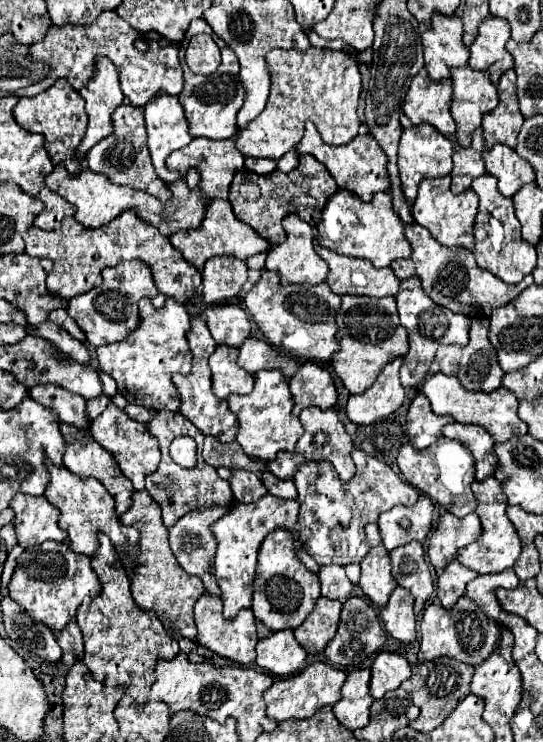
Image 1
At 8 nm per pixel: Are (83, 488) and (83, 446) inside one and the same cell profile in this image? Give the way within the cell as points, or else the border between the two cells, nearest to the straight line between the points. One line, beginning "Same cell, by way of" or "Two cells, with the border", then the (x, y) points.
Two cells, with the border (65, 466), (69, 468), (69, 471), (77, 475), (97, 479), (115, 499), (116, 512), (120, 516)

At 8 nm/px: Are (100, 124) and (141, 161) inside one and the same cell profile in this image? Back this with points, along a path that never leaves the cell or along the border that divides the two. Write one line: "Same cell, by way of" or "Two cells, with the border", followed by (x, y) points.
Two cells, with the border (84, 164), (89, 149), (94, 147), (99, 141), (106, 139), (114, 131), (112, 116), (117, 107), (123, 104)

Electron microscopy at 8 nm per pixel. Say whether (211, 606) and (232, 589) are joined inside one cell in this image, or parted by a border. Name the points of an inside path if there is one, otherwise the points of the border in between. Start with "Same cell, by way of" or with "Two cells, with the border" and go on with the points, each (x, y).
Two cells, with the border (220, 596), (222, 599), (222, 604), (224, 604), (223, 615), (225, 616), (225, 619), (235, 619), (235, 617), (239, 614), (239, 611), (251, 608)

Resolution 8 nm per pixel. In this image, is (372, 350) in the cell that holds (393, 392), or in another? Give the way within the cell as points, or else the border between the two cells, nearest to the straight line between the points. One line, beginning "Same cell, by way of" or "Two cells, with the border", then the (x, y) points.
Two cells, with the border (351, 394), (364, 393), (376, 383), (380, 372), (387, 363), (390, 363), (395, 357), (403, 357)

